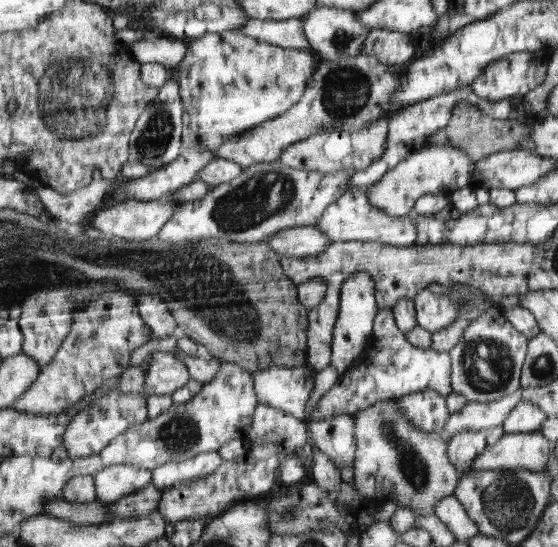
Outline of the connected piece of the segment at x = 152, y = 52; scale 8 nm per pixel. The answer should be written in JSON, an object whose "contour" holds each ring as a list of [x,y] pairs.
{"contour":[[[163,36],[161,39],[142,38],[130,44],[134,58],[138,62],[160,63],[166,68],[176,68],[184,59],[187,44],[182,40]]]}

